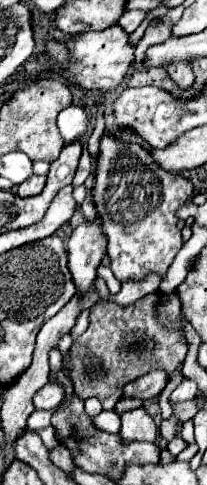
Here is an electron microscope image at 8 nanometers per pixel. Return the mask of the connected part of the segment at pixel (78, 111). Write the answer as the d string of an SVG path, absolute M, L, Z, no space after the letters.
M74 104L64 108L58 116L58 130L68 144L80 140L88 130L88 116L86 116L84 108L74 106Z

